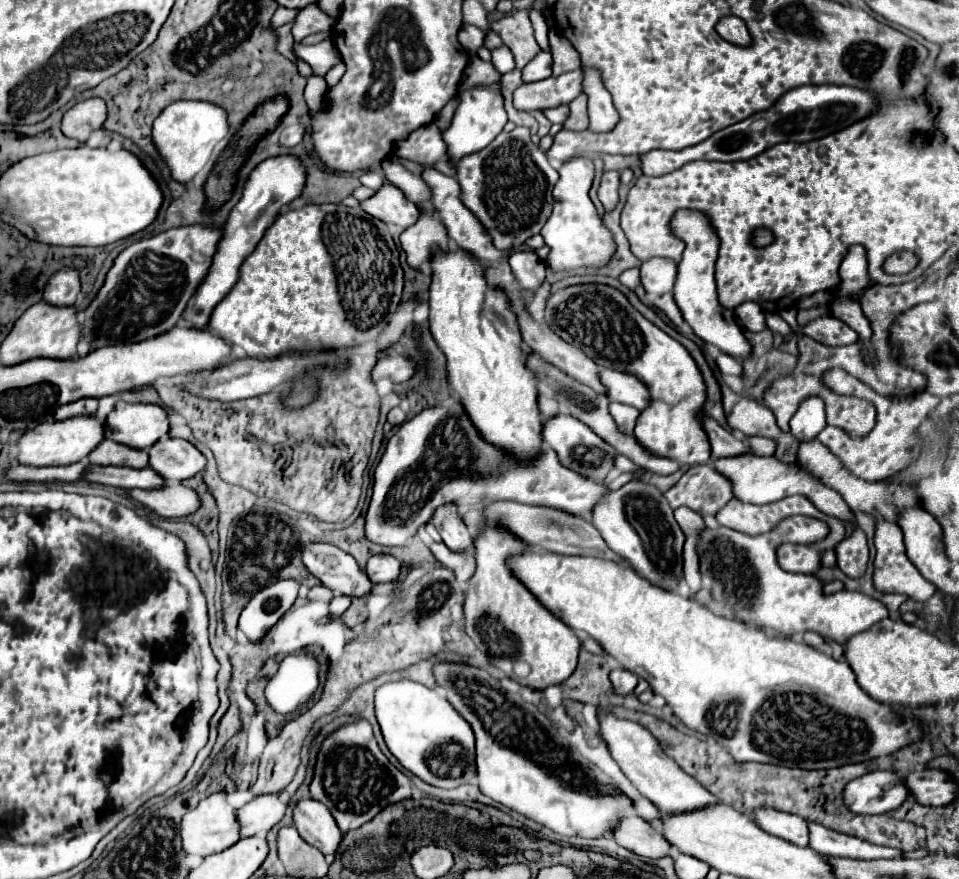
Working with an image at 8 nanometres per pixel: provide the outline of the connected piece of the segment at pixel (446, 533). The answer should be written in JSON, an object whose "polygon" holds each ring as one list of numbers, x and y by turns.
{"polygon":[[442,504,432,516,432,524,450,550,472,550,472,536,456,504]]}

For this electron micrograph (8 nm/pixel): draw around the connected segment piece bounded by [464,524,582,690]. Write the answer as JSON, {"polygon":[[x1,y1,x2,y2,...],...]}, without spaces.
{"polygon":[[498,524,486,526,484,530,476,532,476,536,474,536,476,572,468,582,468,590,466,590,466,598,464,598,464,620,466,620,464,630,472,638,472,642,478,646,478,650,488,654,490,662,496,668,500,668,508,678,512,678,524,686,544,690,546,686,564,682,574,672,574,668,578,664,578,654,580,654,582,642,574,634,574,630,570,630,560,618,556,618,548,608,544,608,540,604,540,600,536,596,532,596,532,592,510,570,508,560,528,552,528,548,530,546,526,542,522,542,516,534,508,532,504,526,498,526]]}

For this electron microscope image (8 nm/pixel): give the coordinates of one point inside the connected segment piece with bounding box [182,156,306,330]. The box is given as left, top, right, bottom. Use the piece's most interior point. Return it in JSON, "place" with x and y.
{"place":[275,182]}

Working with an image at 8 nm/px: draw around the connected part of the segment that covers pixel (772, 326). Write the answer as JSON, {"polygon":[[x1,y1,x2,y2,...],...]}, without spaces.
{"polygon":[[776,313,766,314,766,325,773,333,790,334,792,332,789,324]]}

